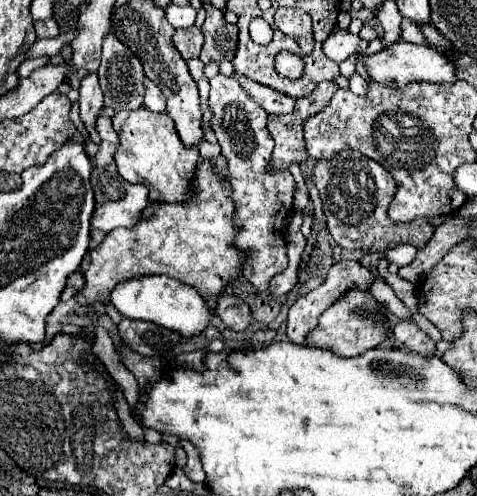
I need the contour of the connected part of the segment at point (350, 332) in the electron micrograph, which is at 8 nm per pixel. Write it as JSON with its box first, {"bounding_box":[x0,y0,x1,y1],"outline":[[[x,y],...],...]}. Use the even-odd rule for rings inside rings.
{"bounding_box":[306,290,392,358],"outline":[[[350,290],[346,296],[342,296],[338,300],[340,304],[332,304],[326,312],[322,312],[322,316],[318,318],[316,328],[308,334],[306,344],[314,346],[314,348],[322,348],[322,350],[330,350],[342,358],[352,358],[352,356],[360,356],[364,350],[376,348],[382,340],[392,336],[392,328],[380,318],[380,316],[360,316],[354,314],[354,310],[370,310],[376,308],[376,300],[368,294],[368,292],[360,292],[360,290]]]}

